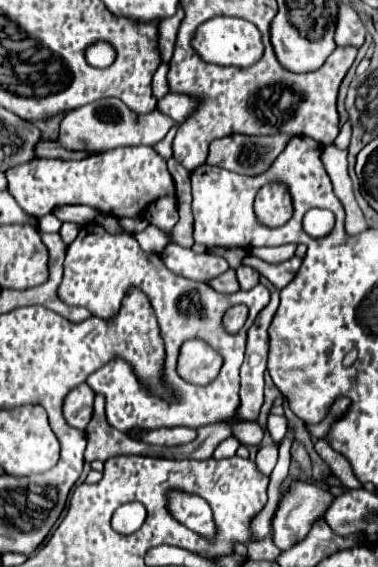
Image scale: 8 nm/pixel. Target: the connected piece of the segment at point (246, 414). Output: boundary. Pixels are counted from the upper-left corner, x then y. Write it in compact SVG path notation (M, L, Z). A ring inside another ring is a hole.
M280 290L272 292L270 304L258 314L256 322L248 330L248 344L246 344L246 360L240 368L240 406L234 414L234 420L246 422L256 420L258 410L264 402L264 372L268 362L268 326L278 308Z

